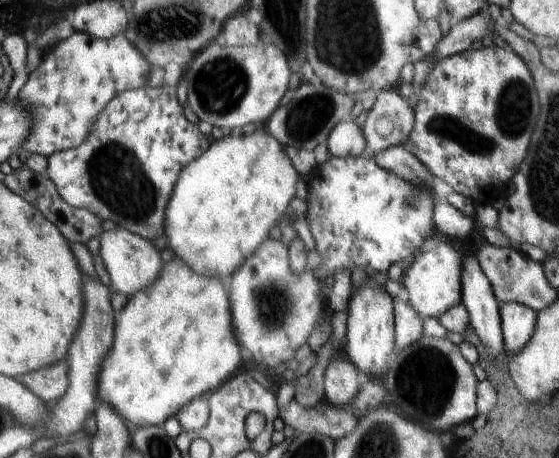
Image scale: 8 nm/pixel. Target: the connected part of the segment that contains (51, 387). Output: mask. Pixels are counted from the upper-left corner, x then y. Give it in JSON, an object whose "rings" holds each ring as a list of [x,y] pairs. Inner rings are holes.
{"rings":[[[67,359],[37,369],[18,378],[37,398],[48,405],[60,400],[68,390],[69,366]]]}

